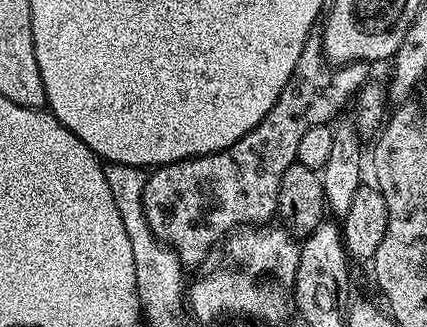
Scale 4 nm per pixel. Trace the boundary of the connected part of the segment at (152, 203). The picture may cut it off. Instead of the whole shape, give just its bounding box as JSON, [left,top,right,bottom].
[142,33,371,268]

